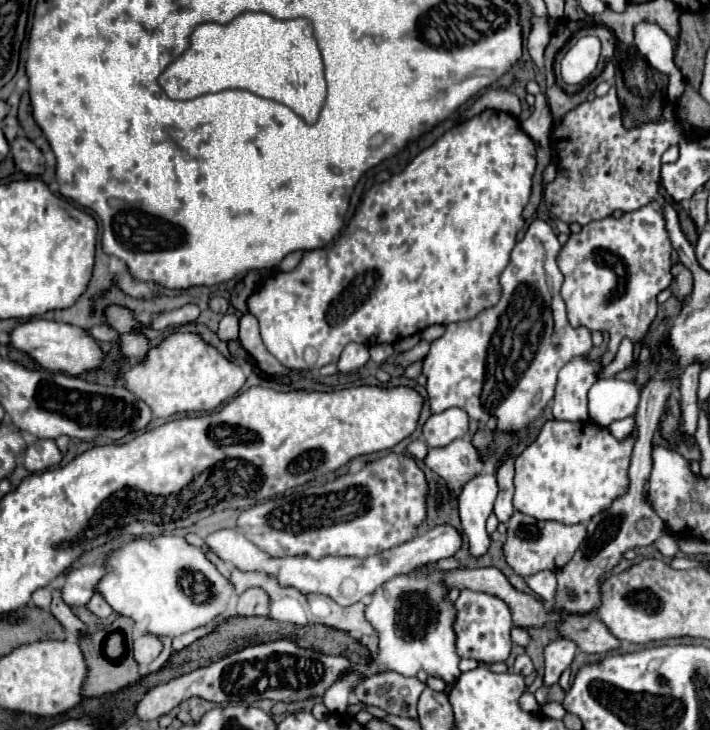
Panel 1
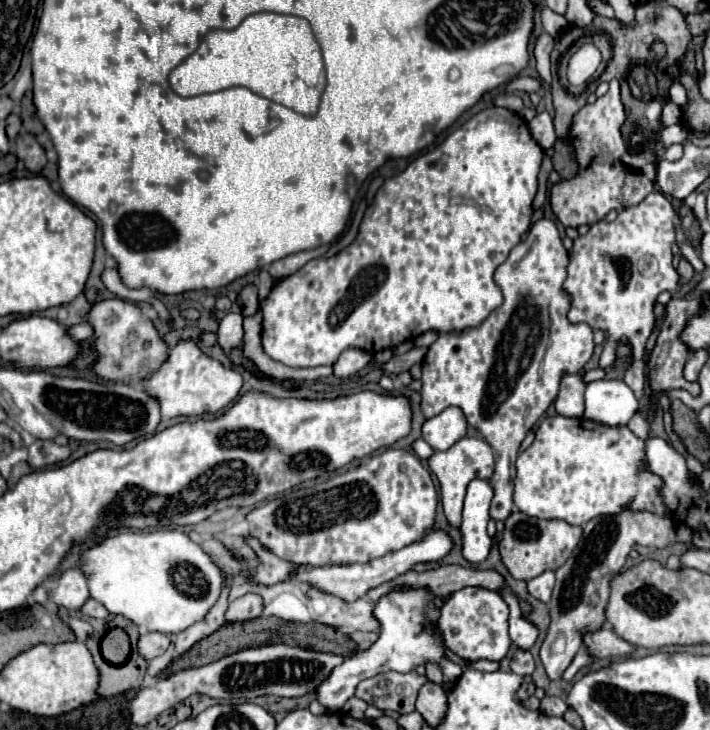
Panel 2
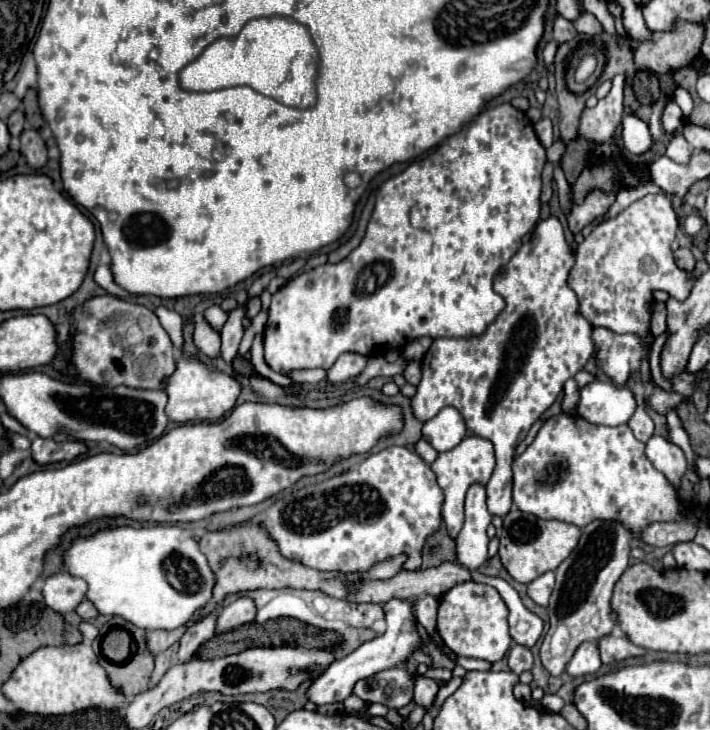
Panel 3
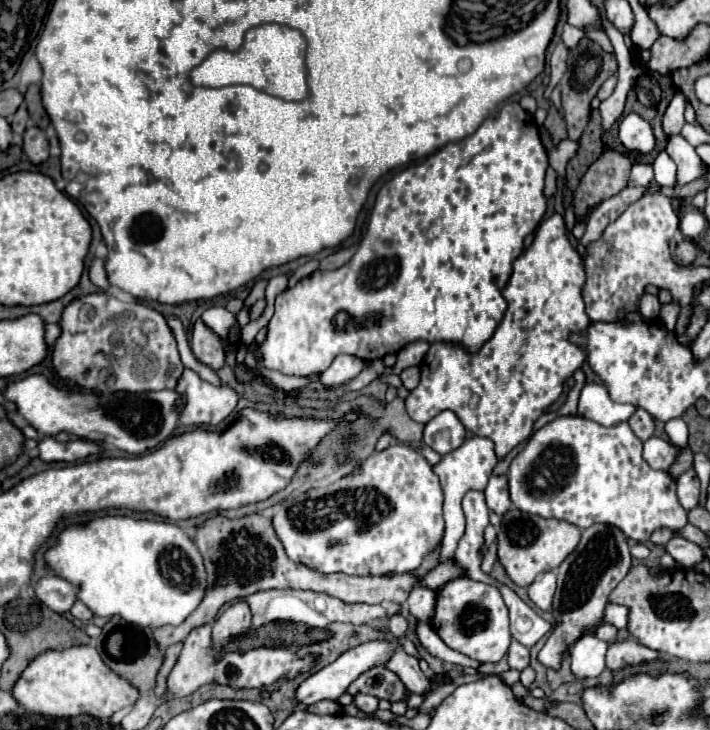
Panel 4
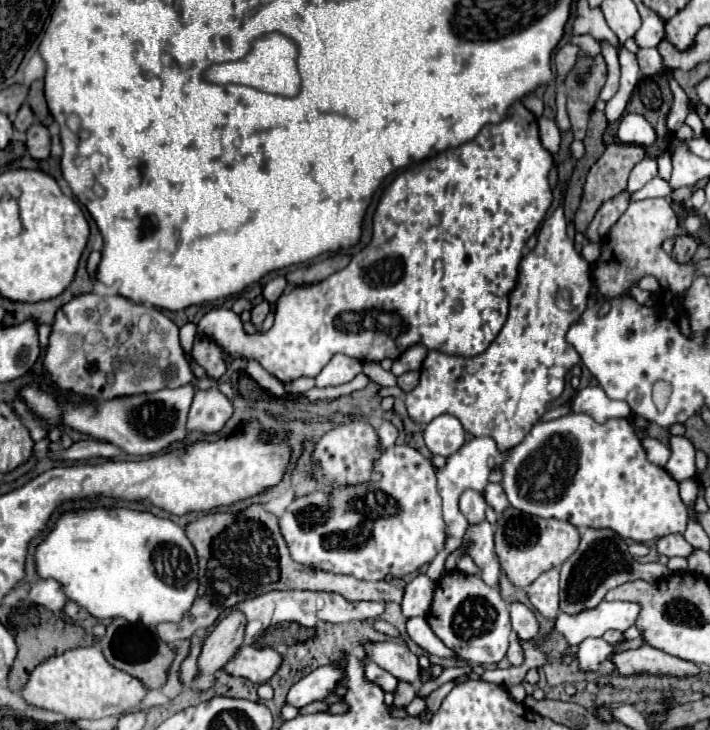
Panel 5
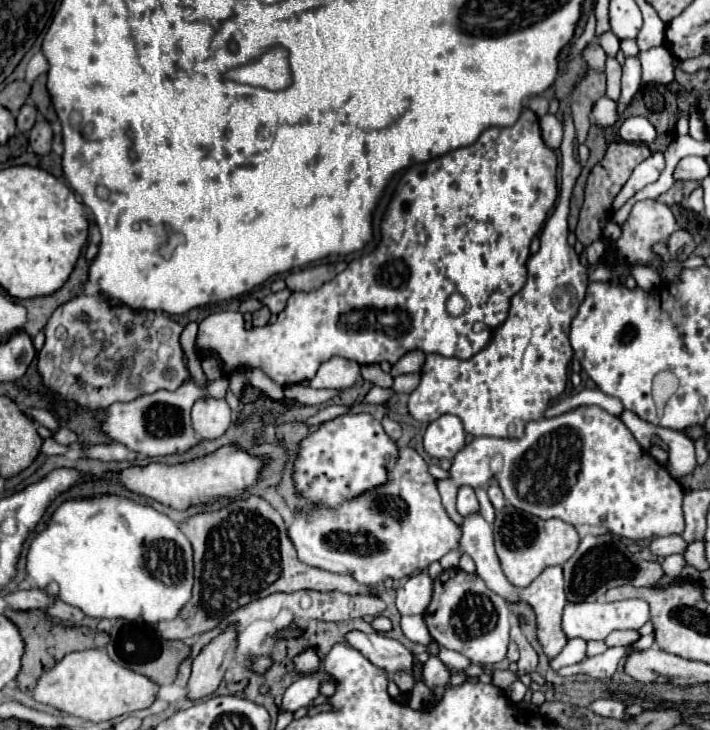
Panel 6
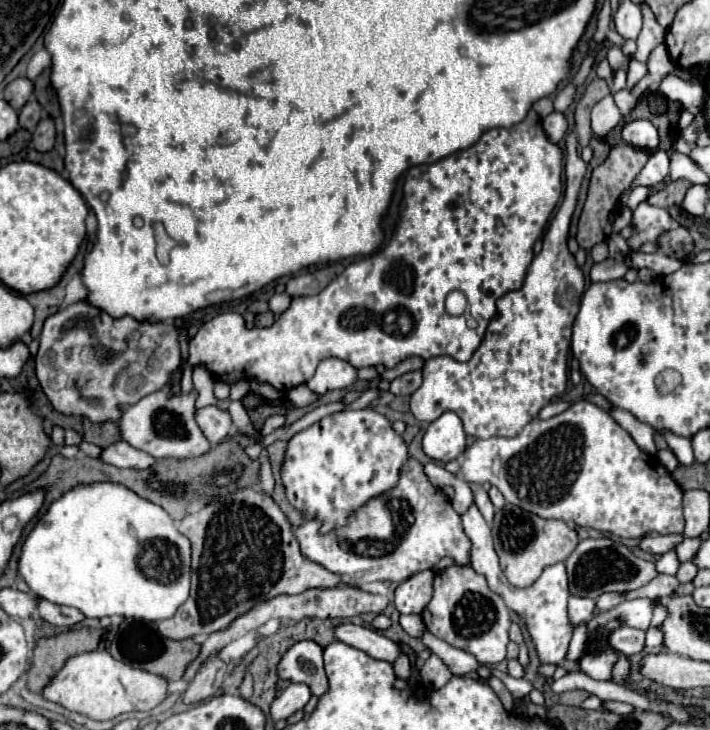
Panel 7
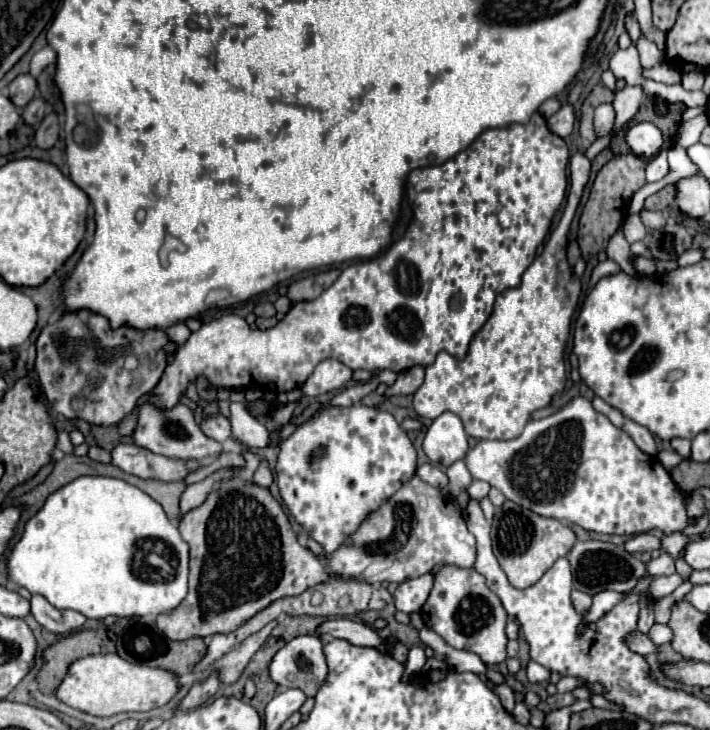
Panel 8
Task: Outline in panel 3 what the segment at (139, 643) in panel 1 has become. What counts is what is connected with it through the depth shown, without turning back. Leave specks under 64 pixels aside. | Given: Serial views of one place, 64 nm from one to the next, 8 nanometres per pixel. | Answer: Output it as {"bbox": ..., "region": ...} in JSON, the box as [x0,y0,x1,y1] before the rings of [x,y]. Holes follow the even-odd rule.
{"bbox":[146,626,186,654],"region":[[[186,626],[176,628],[172,632],[168,632],[168,630],[152,630],[152,632],[146,634],[146,646],[148,646],[148,650],[152,654],[160,654],[166,648],[170,648],[172,644],[176,644],[180,640],[180,636],[184,634],[184,630],[186,630]]]}

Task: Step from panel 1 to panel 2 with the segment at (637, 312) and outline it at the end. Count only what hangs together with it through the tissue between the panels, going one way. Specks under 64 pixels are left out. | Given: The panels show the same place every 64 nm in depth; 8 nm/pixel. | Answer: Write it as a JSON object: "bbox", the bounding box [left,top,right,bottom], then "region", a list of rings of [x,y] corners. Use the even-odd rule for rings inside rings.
{"bbox":[562,192,680,398],"region":[[[652,192],[648,198],[644,198],[638,206],[624,208],[616,216],[616,220],[606,222],[600,220],[590,226],[590,230],[584,236],[578,236],[572,244],[572,250],[568,252],[568,278],[562,284],[564,292],[570,294],[570,310],[568,320],[572,324],[584,322],[592,330],[602,330],[606,334],[604,352],[600,356],[600,368],[610,368],[610,364],[616,360],[616,346],[618,340],[626,338],[634,348],[634,364],[626,370],[624,382],[636,392],[638,398],[644,396],[644,346],[650,338],[650,332],[654,328],[656,316],[654,316],[654,304],[656,296],[664,290],[678,292],[680,290],[680,276],[672,266],[672,246],[675,241],[674,210],[670,202],[664,198],[662,192]]]}

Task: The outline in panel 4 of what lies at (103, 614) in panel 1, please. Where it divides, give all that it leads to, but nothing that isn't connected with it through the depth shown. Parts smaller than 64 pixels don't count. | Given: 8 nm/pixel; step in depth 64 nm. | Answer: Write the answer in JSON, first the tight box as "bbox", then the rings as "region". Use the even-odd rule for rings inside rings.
{"bbox":[70,600,94,620],"region":[[[76,600],[76,602],[74,602],[74,606],[72,606],[70,614],[72,614],[74,618],[78,618],[78,620],[90,620],[90,618],[94,616],[94,614],[90,612],[90,608],[88,608],[84,602],[80,602],[80,600]]]}

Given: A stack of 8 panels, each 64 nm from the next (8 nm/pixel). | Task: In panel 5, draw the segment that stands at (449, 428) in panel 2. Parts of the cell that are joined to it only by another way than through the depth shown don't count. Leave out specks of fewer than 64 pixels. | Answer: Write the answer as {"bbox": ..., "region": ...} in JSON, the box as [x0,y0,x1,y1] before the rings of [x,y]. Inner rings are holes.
{"bbox":[424,414,466,458],"region":[[[442,414],[424,428],[424,442],[428,450],[444,458],[456,452],[464,444],[464,440],[466,440],[466,432],[460,420],[452,414]]]}

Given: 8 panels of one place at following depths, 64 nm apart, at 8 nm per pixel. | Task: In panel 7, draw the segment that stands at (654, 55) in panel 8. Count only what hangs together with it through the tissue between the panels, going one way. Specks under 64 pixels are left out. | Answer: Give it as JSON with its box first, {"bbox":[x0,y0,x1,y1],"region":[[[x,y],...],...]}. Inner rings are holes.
{"bbox":[634,4,666,62],"region":[[[642,4],[642,14],[644,14],[644,26],[642,26],[642,32],[638,36],[638,50],[634,54],[636,60],[640,62],[646,62],[648,60],[648,54],[664,42],[664,34],[666,34],[666,28],[662,28],[658,22],[656,22],[656,16],[654,12],[648,8],[648,4]]]}

